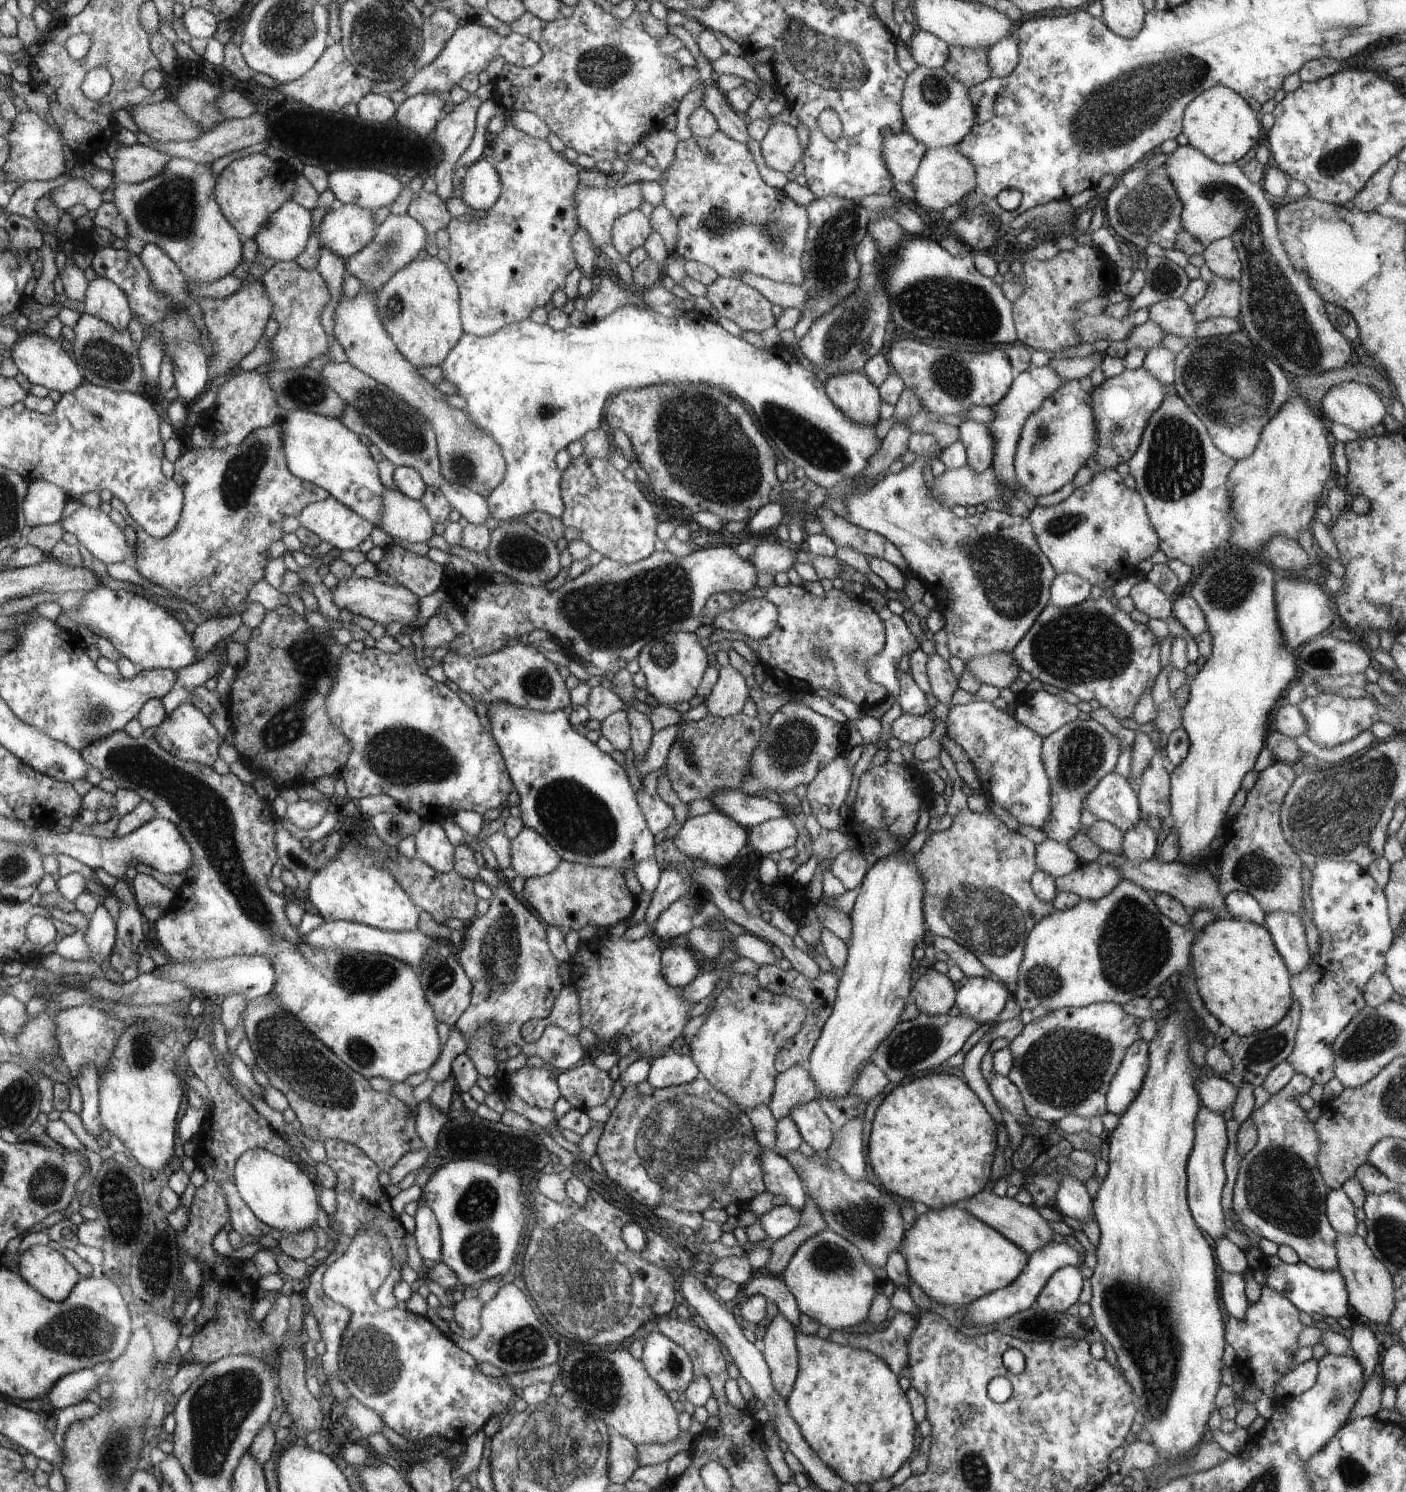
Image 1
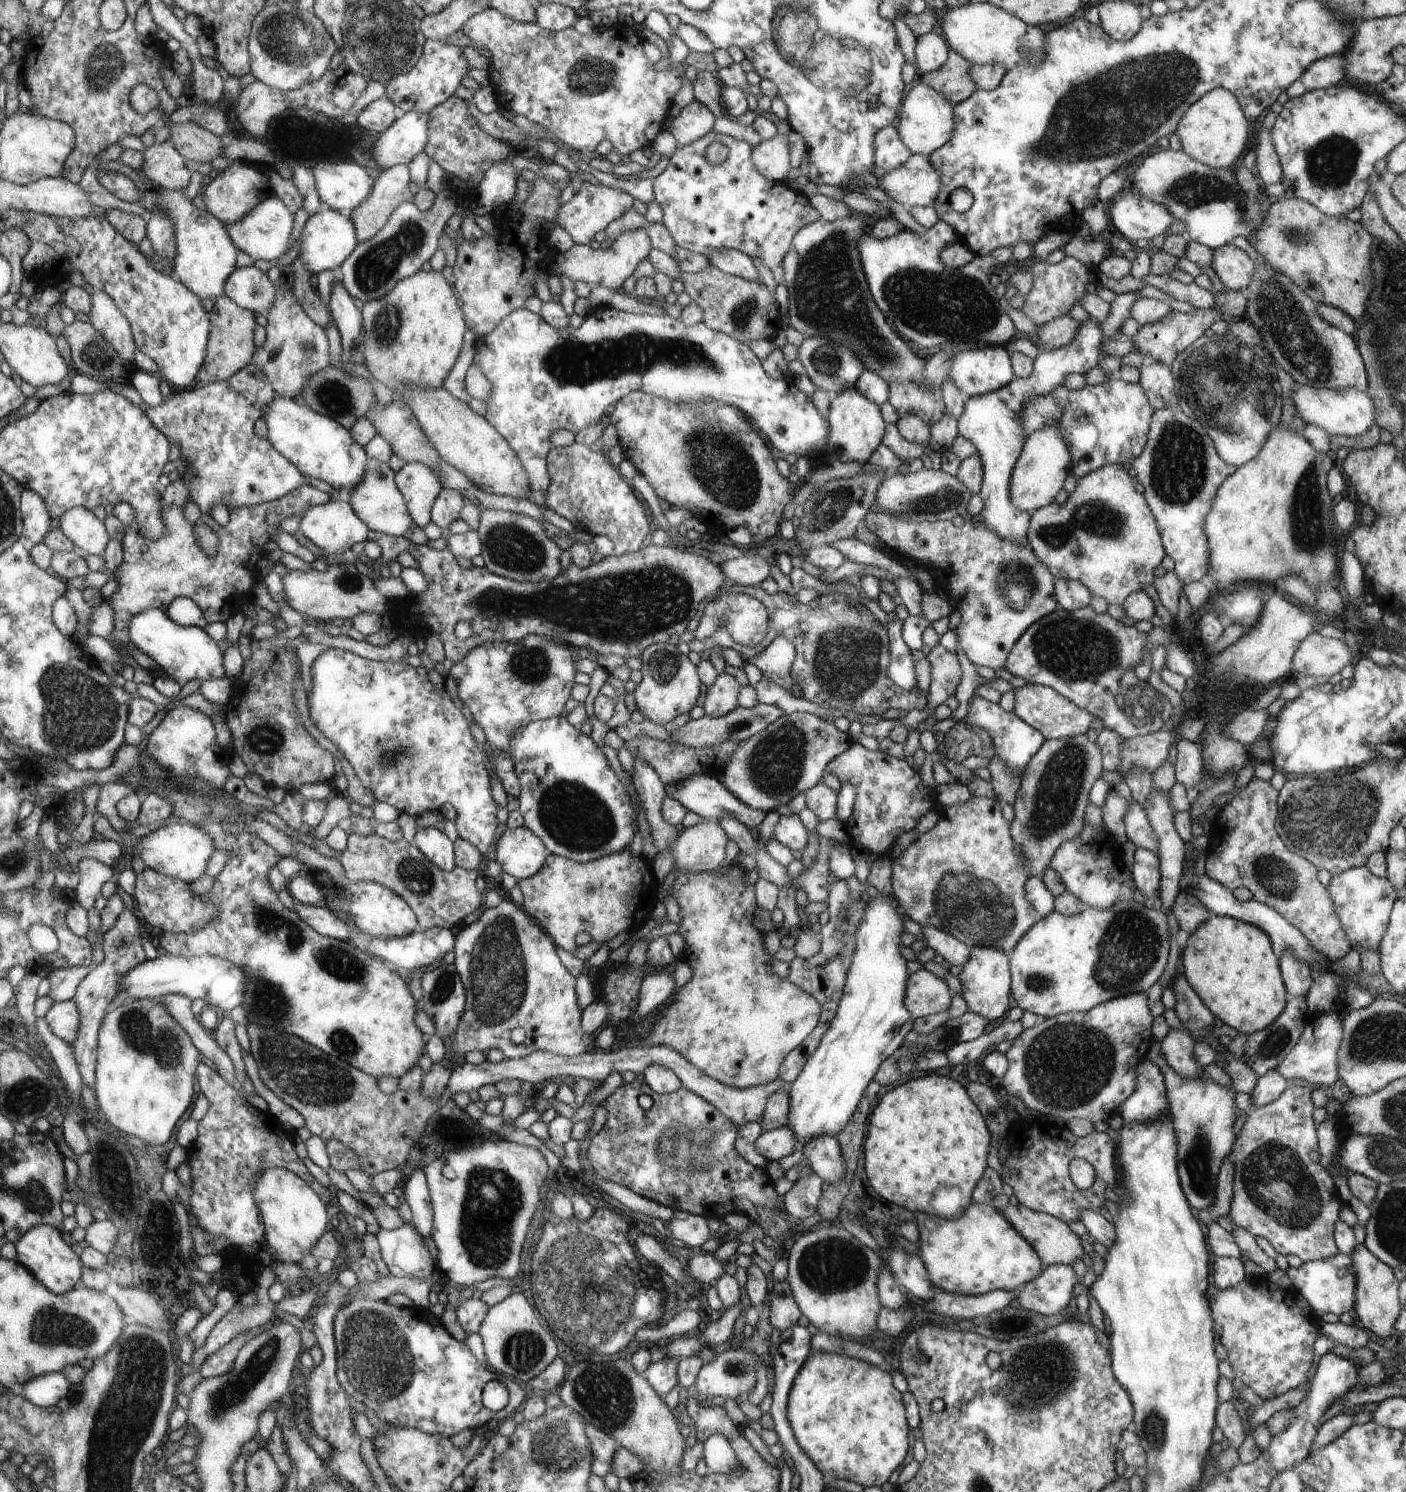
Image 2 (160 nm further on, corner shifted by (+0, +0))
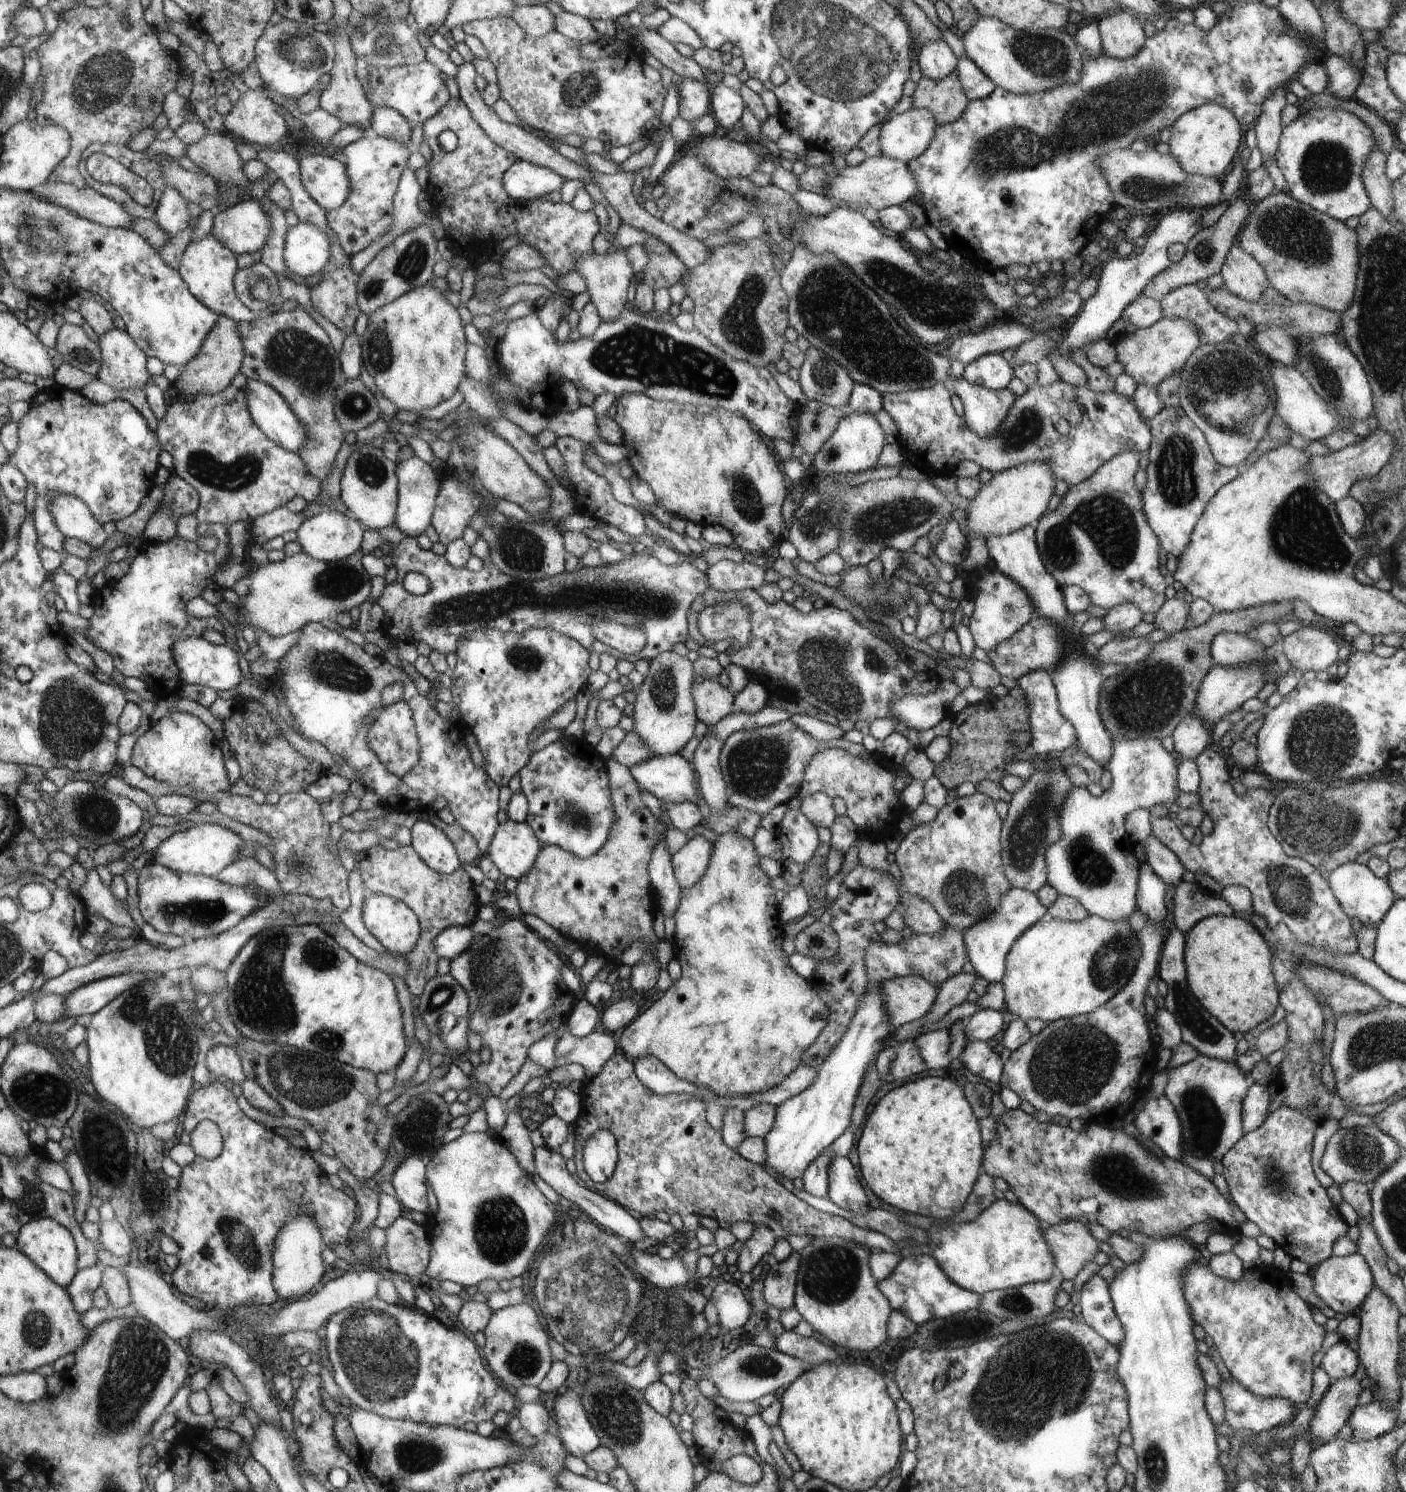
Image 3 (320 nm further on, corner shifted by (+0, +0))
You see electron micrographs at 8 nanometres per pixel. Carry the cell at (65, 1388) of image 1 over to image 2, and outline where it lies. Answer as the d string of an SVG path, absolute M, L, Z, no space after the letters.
M61 1372L50 1373L25 1382L22 1386L22 1396L36 1406L48 1408L56 1405L63 1396L70 1396L72 1386Z

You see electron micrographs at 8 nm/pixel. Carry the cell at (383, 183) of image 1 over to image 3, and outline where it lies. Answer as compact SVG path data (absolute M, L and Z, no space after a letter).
M304 157L300 168L303 185L325 211L338 209L348 198L350 180L346 168L334 157Z

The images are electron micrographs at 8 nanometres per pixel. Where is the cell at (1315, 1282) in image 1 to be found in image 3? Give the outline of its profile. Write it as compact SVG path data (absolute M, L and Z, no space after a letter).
M1358 1251L1345 1257L1330 1255L1314 1268L1312 1280L1315 1292L1337 1313L1346 1315L1357 1313L1364 1299L1375 1287L1371 1268Z

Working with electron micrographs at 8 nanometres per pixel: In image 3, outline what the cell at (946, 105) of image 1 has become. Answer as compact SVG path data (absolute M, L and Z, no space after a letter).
M911 108L893 115L882 123L879 134L881 154L908 164L926 152L937 126L933 114L926 109Z

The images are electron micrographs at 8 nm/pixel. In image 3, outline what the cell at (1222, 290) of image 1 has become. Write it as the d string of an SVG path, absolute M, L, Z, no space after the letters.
M1164 317L1156 324L1145 329L1137 329L1134 333L1121 332L1120 340L1115 343L1116 360L1138 385L1156 387L1165 378L1179 373L1188 357L1200 345L1199 332L1195 325L1181 318Z

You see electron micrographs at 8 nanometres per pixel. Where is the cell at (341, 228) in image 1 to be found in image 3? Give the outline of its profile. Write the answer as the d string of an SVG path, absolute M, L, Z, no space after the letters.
M312 223L291 227L285 236L285 268L300 281L318 274L330 261L333 237Z

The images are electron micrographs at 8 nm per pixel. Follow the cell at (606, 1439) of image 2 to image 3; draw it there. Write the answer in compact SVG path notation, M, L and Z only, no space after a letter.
M569 1387L563 1394L557 1395L552 1410L560 1438L572 1455L583 1458L602 1444L590 1414L583 1405L582 1396L575 1387Z

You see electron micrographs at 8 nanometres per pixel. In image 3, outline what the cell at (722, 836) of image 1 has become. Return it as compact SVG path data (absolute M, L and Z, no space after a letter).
M696 836L671 856L673 873L681 889L694 886L704 876L713 852L714 843Z

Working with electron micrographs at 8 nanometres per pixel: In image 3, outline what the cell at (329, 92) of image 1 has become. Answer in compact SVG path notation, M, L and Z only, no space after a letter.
M261 86L255 90L249 89L244 94L239 94L239 99L232 110L223 117L225 133L235 140L235 143L248 143L256 146L272 146L288 132L282 116L275 112L277 104L268 98L268 87Z

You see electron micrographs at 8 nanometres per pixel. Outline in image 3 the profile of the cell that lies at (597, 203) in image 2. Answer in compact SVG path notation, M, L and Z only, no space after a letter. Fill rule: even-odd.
M451 97L451 100L435 114L423 122L423 141L431 148L431 157L427 160L426 168L429 172L425 197L433 204L438 220L446 229L461 233L470 241L470 251L484 251L490 253L497 244L510 236L521 237L523 242L540 252L540 256L553 267L558 275L565 275L575 270L576 255L585 255L594 252L591 241L599 232L598 218L594 212L581 212L572 207L572 203L552 203L552 201L526 199L519 201L507 194L503 185L503 174L515 165L519 158L498 146L482 127L474 120L462 98ZM444 130L452 130L458 138L458 146L451 152L445 152L438 142L438 136Z

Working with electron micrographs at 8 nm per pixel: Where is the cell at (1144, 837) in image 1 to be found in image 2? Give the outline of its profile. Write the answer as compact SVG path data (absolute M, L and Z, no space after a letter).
M1137 847L1131 876L1136 888L1140 890L1148 903L1158 898L1161 891L1161 872L1159 858L1156 853Z

